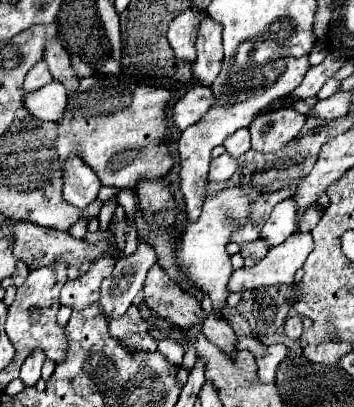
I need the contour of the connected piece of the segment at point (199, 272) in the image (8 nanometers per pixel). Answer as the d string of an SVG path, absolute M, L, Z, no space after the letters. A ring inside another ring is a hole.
M229 188L219 192L213 198L207 198L203 204L203 212L197 222L187 222L185 232L181 234L181 242L177 248L177 262L189 276L189 280L201 288L201 292L209 294L213 300L213 312L223 318L223 306L227 298L227 280L233 272L229 254L225 246L231 242L231 234L245 224L249 216L249 198L241 188Z

